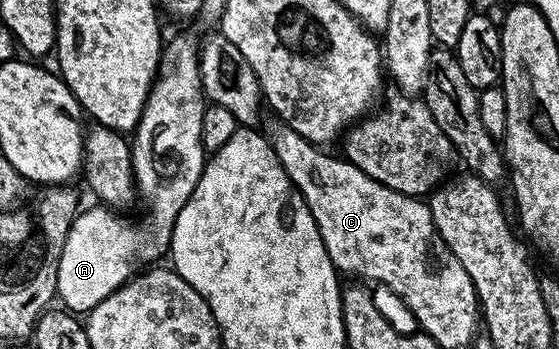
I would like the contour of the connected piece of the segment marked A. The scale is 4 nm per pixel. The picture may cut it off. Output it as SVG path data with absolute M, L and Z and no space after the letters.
M176 37L163 46L160 67L156 80L144 104L140 122L130 137L132 147L132 175L139 200L144 200L148 214L137 225L131 225L119 217L119 212L108 207L77 212L62 247L62 259L58 263L58 283L56 297L65 310L76 315L86 315L102 299L106 299L116 289L121 289L145 267L151 266L172 247L172 228L178 219L178 211L186 207L186 199L194 191L204 170L206 154L202 147L202 115L206 98L200 78L200 45L192 37Z

